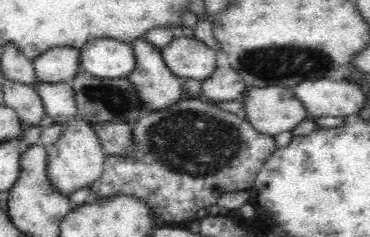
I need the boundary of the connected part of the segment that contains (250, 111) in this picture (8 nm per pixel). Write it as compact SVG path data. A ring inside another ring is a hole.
M269 85L269 87L247 87L244 97L246 116L245 119L251 123L259 133L275 136L283 131L292 131L303 121L308 119L305 106L299 98L295 98L292 88Z

